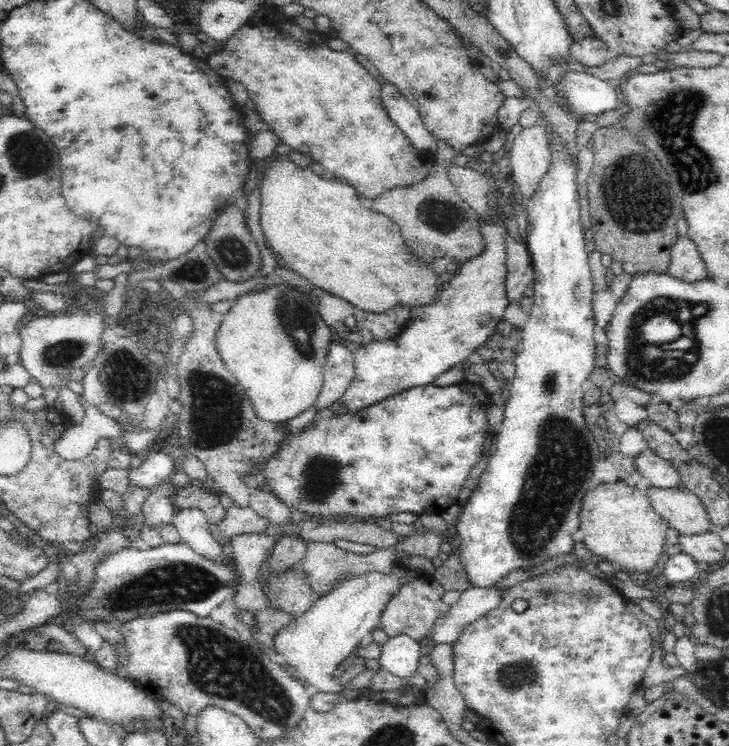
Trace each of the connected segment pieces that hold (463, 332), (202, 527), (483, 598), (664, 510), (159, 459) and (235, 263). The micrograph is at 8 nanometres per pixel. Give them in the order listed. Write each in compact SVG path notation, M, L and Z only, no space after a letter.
M502 195L500 204L494 203L494 206L490 207L488 219L480 219L479 229L484 239L483 252L459 267L451 281L443 284L437 300L431 305L421 305L412 309L408 324L397 333L396 337L388 340L374 339L373 342L362 346L358 352L353 350L356 376L342 397L341 411L337 412L337 415L361 411L363 408L371 407L372 404L385 400L388 396L399 394L416 386L431 384L444 372L467 362L469 356L488 340L498 323L504 320L504 312L511 303L505 287L507 277L505 236L508 235L505 220L506 216L510 216L510 214L502 211L504 198L505 196Z
M196 507L177 508L171 520L180 533L182 543L192 547L196 554L220 562L222 552L226 550L212 539L212 535L208 532L208 522L204 512Z
M470 587L461 592L458 602L451 604L434 625L432 642L455 643L464 632L465 625L477 621L501 603L501 590L498 587Z
M682 487L672 489L648 488L652 507L679 534L693 535L710 532L712 523L706 507L692 492Z
M155 449L143 456L142 464L137 468L129 468L128 478L134 487L152 489L160 485L174 470L172 455Z
M228 204L220 216L214 221L210 232L203 238L207 251L214 261L220 276L230 282L246 282L251 280L262 269L262 259L265 256L256 248L256 241L250 234L245 213L234 204Z

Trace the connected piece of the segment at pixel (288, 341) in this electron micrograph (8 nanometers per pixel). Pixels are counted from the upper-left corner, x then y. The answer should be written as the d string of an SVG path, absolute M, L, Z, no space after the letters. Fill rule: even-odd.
M280 281L279 285L238 297L236 304L221 316L221 325L216 333L217 352L248 396L259 420L278 424L287 422L309 410L320 396L324 380L323 367L330 344L336 338L333 328L318 315L312 300L311 293Z

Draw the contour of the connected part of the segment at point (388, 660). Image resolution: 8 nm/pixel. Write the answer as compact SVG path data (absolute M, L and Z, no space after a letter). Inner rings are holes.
M402 635L390 638L380 648L380 668L392 672L398 678L409 679L418 674L417 666L422 648L411 637Z

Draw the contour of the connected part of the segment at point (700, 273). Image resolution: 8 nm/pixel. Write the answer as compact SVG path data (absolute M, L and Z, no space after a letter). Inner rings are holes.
M687 236L679 237L671 248L671 263L667 273L686 282L706 278L706 267L696 245Z

